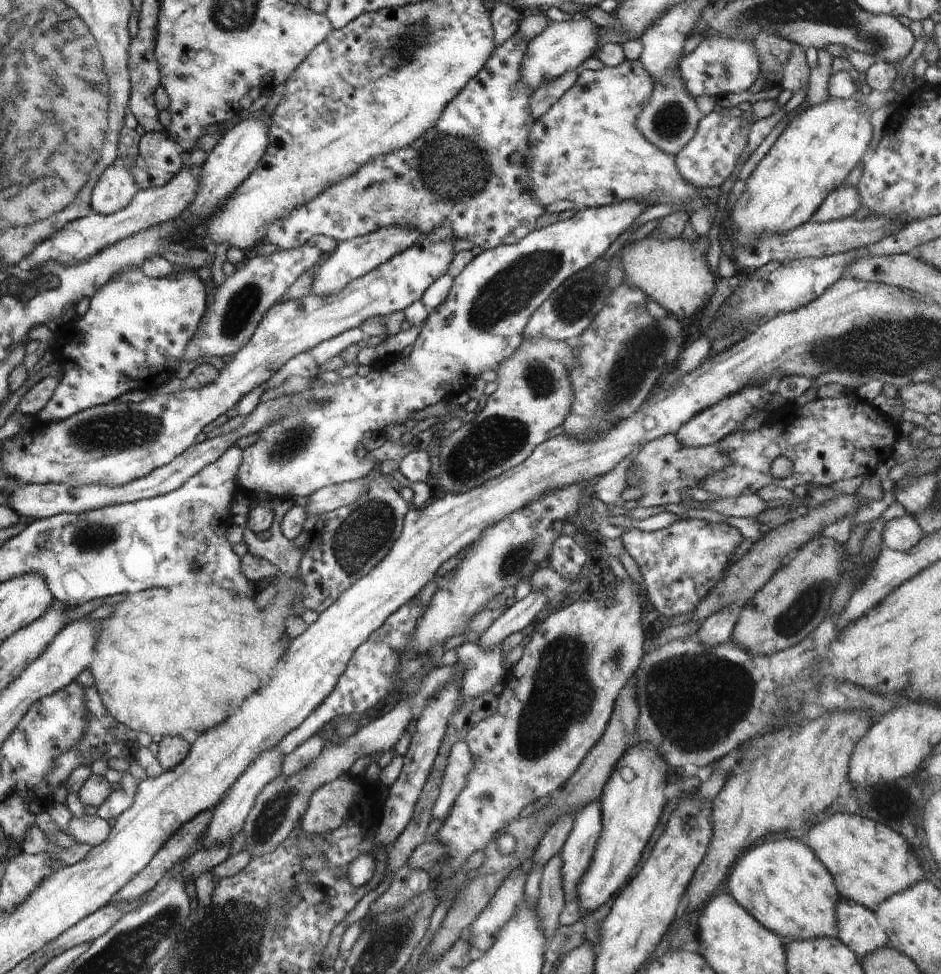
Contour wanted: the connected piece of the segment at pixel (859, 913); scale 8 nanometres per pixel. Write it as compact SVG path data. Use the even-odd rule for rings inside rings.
M841 897L836 904L838 938L858 958L872 954L878 948L888 947L889 940L884 928L878 924L873 910Z

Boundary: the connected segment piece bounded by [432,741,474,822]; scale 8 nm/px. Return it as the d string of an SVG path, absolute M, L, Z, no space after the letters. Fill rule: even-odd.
M458 741L448 753L448 762L441 782L441 788L432 808L432 819L444 822L460 791L466 786L466 776L472 770L472 754L465 741Z

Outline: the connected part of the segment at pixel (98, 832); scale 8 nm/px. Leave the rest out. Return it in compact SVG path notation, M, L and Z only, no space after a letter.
M84 815L82 818L73 816L68 822L65 833L74 836L74 840L80 844L90 844L95 847L108 838L110 829L106 819L98 815Z

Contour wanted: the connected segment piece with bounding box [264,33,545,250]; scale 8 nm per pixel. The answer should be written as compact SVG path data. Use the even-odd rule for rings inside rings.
M517 33L510 36L494 50L484 68L446 105L434 128L426 130L408 148L382 154L364 164L356 174L326 188L314 200L292 210L286 218L266 224L265 241L292 250L306 244L314 235L342 242L388 226L412 226L428 235L438 224L448 222L455 239L472 242L480 248L493 249L520 242L535 229L536 220L545 210L538 200L532 198L526 184L528 168L532 166L528 134L535 121L530 114L530 88L524 86L520 72L528 43ZM515 153L522 159L520 164L514 165L510 161Z

